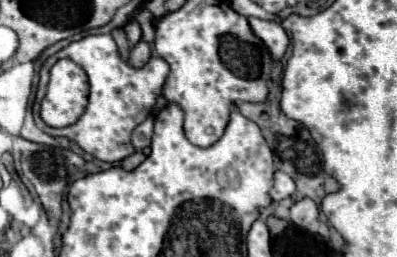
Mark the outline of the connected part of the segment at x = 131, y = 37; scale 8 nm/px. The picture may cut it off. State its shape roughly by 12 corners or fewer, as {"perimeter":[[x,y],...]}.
{"perimeter":[[132,19],[124,31],[130,47],[140,41],[140,25]]}

